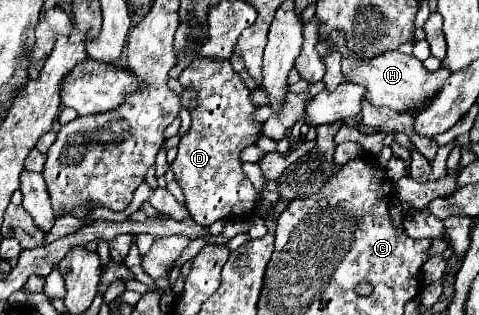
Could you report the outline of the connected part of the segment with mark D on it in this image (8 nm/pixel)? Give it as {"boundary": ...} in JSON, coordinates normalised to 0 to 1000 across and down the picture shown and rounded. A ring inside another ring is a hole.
{"boundary":[[[418,181],[405,187],[372,244],[384,283],[413,295],[409,340],[397,352],[397,416],[376,441],[372,498],[355,524],[376,581],[388,657],[415,714],[438,717],[486,686],[511,689],[530,670],[534,600],[505,543],[501,479],[543,435],[543,390],[526,378],[530,327],[501,238],[484,219],[480,187]]]}

